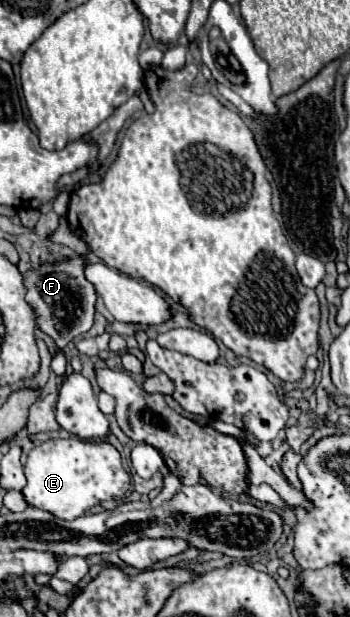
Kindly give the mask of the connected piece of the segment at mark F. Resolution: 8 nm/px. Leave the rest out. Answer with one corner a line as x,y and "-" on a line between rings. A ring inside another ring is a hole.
75,255
61,263
43,263
37,269
29,269
23,273
23,285
27,289
25,297
35,313
37,327
47,337
51,337
57,347
57,353
53,355
51,361
51,369
57,375
65,375
67,363
63,363
63,349
67,347
67,343
87,333
95,321
97,293
95,293
95,285
91,285
85,277
85,265
87,265
87,257

